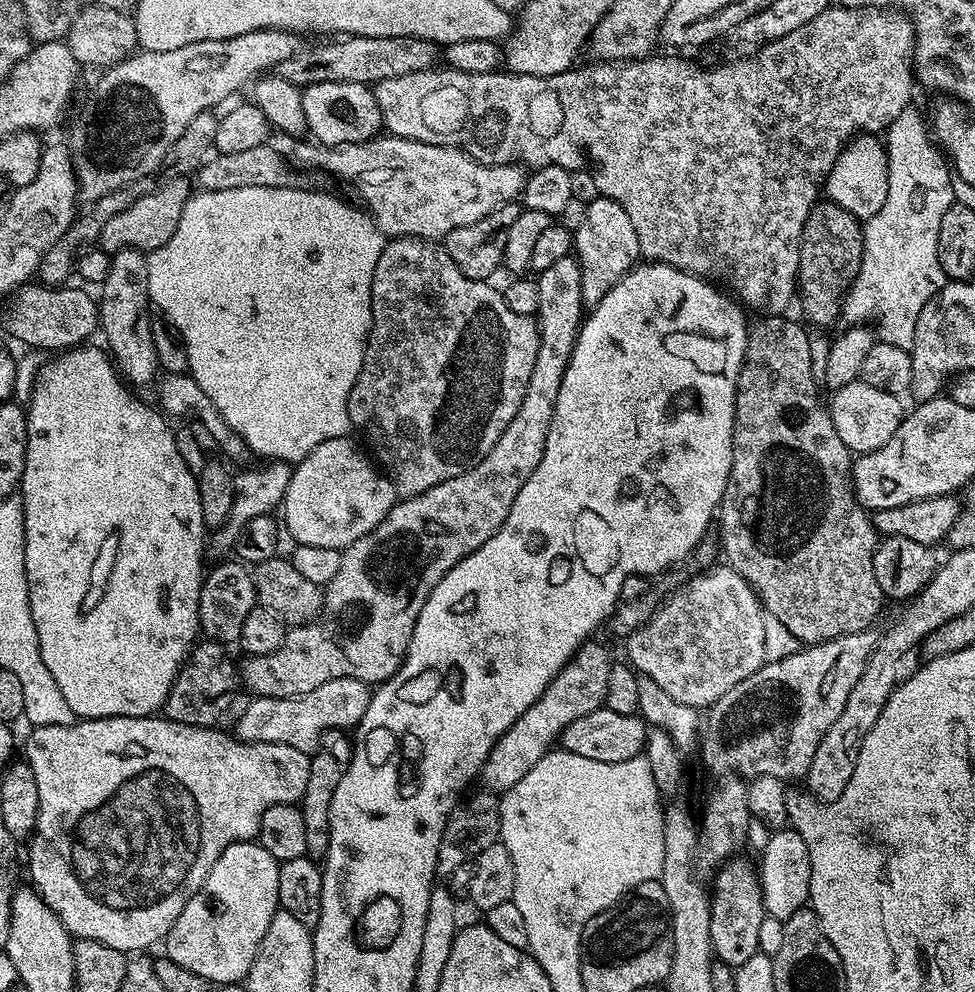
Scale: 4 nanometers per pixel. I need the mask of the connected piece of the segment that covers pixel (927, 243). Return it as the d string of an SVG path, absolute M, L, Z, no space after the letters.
M910 106L890 122L886 129L886 149L889 166L889 194L882 210L868 220L863 221L864 249L862 266L848 287L842 301L842 316L849 325L864 326L868 320L876 320L875 327L881 341L890 346L902 346L911 350L914 346L914 326L918 326L918 314L937 292L944 289L946 277L938 262L938 230L942 227L942 217L954 202L952 195L953 169L945 153L934 143L926 116Z

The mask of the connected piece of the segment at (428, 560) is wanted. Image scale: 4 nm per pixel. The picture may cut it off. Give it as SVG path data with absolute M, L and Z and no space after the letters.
M575 255L554 262L550 270L539 273L535 277L538 286L538 310L534 317L540 333L538 356L534 362L534 370L530 370L530 382L526 382L526 394L522 398L522 406L518 406L518 414L510 418L510 426L502 430L498 442L470 470L434 486L417 496L401 499L358 542L343 549L342 566L338 566L338 574L323 589L324 607L320 615L310 624L297 624L289 627L284 633L282 646L270 654L248 656L245 664L238 668L238 676L246 687L252 691L253 697L290 698L310 694L322 682L330 682L334 678L358 678L358 682L366 682L370 686L379 686L389 680L399 670L400 663L410 646L410 638L414 634L414 626L418 622L418 614L422 614L422 606L426 606L426 598L430 598L430 590L442 582L442 578L462 558L466 558L482 542L486 542L506 522L506 514L510 514L510 506L514 498L518 498L518 490L526 486L526 478L534 474L538 462L542 462L542 450L546 446L546 434L550 430L550 422L554 414L554 402L558 402L558 390L562 386L562 378L566 374L566 366L570 362L570 354L576 345L576 336L586 312L582 303L582 274L580 262Z

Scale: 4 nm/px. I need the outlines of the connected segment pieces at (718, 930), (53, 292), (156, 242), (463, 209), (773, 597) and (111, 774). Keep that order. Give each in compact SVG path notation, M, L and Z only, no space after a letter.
M740 858L725 863L715 873L716 881L710 888L710 938L712 950L717 961L729 964L735 970L740 964L760 952L758 932L766 913L763 906L763 894L760 890L758 872L755 867L743 864Z
M29 282L14 292L10 302L12 309L4 320L4 328L16 340L28 344L29 349L56 348L67 350L83 345L92 335L97 335L100 326L100 306L95 295L69 286L45 286Z
M184 178L165 179L161 188L160 185L156 186L144 196L137 196L130 206L126 206L126 210L114 214L114 218L110 218L106 226L102 226L98 237L99 247L109 254L118 251L119 248L137 248L139 252L147 254L170 242L182 218L182 210L188 207L188 182Z
M381 134L375 140L363 140L357 144L297 143L296 160L329 172L336 180L349 184L356 191L361 205L370 213L385 237L416 236L420 240L443 241L450 230L458 226L470 226L478 218L486 218L494 209L503 204L511 204L523 193L526 172L519 164L482 164L468 156L460 148L434 146L417 140L407 140L401 136Z
M787 315L764 316L748 329L748 341L744 351L744 361L736 383L736 405L734 406L734 434L732 435L732 465L726 482L724 497L718 509L718 526L720 522L720 544L724 547L727 567L733 568L745 582L756 591L765 613L770 614L778 622L782 622L790 634L801 645L811 646L833 640L846 634L866 632L873 627L880 607L886 604L884 591L878 586L878 578L874 578L874 554L878 543L878 533L873 517L856 501L856 493L850 479L850 453L838 438L838 430L834 430L831 411L820 401L820 392L816 389L816 380L812 377L813 341L808 340L809 329L799 319L787 320Z
M159 715L155 716L139 716L138 718L126 718L125 716L111 716L110 718L102 718L101 720L85 720L73 722L66 726L36 726L31 729L32 733L28 736L28 741L24 744L23 755L28 761L28 765L34 770L34 778L38 781L38 822L30 837L28 848L28 876L31 887L36 889L36 893L46 902L46 906L50 906L50 910L56 912L56 916L62 922L62 926L73 937L82 940L93 940L94 942L102 942L106 946L110 946L114 950L125 954L140 954L151 944L156 944L165 939L169 930L174 926L174 922L178 922L178 914L182 914L182 910L186 906L186 902L190 902L190 898L200 889L206 882L206 878L210 874L210 870L214 866L214 862L218 862L218 858L222 854L222 850L226 850L231 844L237 842L248 842L258 834L258 826L262 822L262 814L266 814L266 810L270 810L270 806L278 806L279 804L296 804L306 790L306 778L310 774L310 766L308 765L309 753L294 750L294 746L282 746L281 744L267 744L266 742L254 742L248 744L245 740L237 740L235 735L219 732L219 727L199 728L198 726L186 726L182 722L174 722L166 720Z

